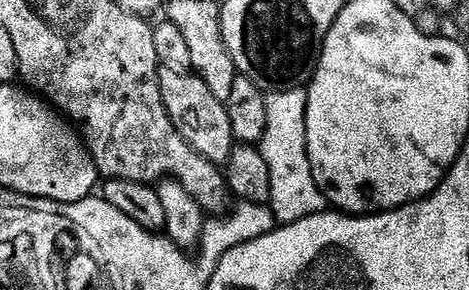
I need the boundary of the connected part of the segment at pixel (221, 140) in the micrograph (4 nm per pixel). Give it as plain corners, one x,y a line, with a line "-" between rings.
161,68
159,71
159,86
163,106
167,106
167,114
179,134
183,134
185,141
193,147
207,162
218,166
225,166
231,158
235,145
231,134
231,118
227,118
225,101
215,98
211,94
211,86
203,82
201,77
188,72
179,74
173,69

